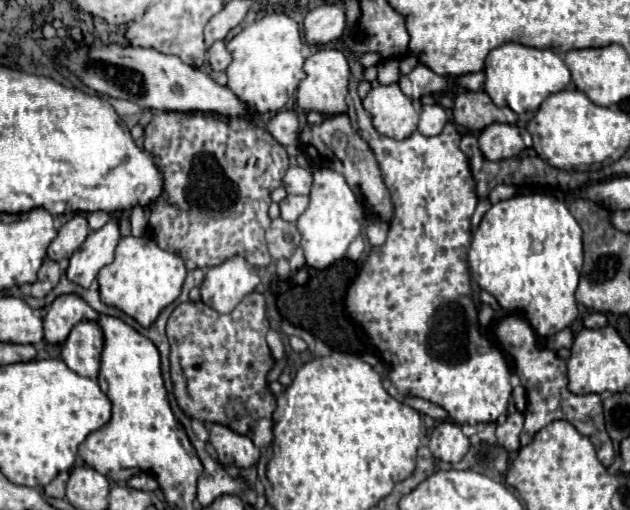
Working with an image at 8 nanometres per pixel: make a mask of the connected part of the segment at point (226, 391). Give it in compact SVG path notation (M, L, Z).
M260 293L246 295L242 303L228 315L212 311L202 301L180 303L170 315L166 325L166 334L170 343L170 375L179 407L182 407L184 413L190 417L202 419L206 423L220 423L232 427L232 431L240 435L248 435L258 449L268 447L272 441L274 395L268 391L268 383L266 383L266 373L272 369L272 357L266 345L268 329L270 325L264 311L264 295Z

